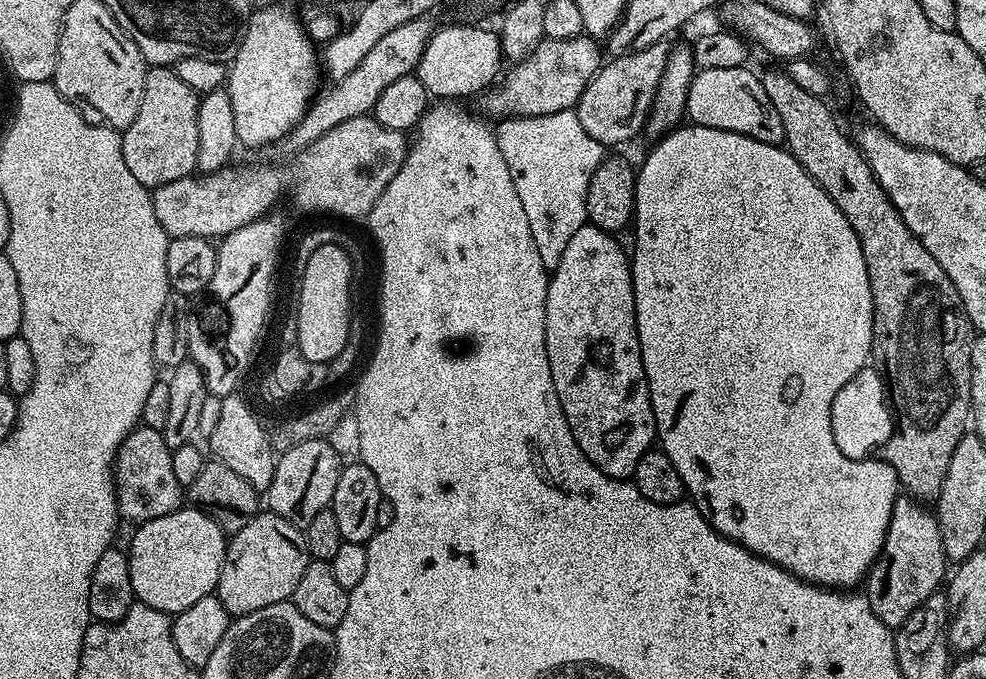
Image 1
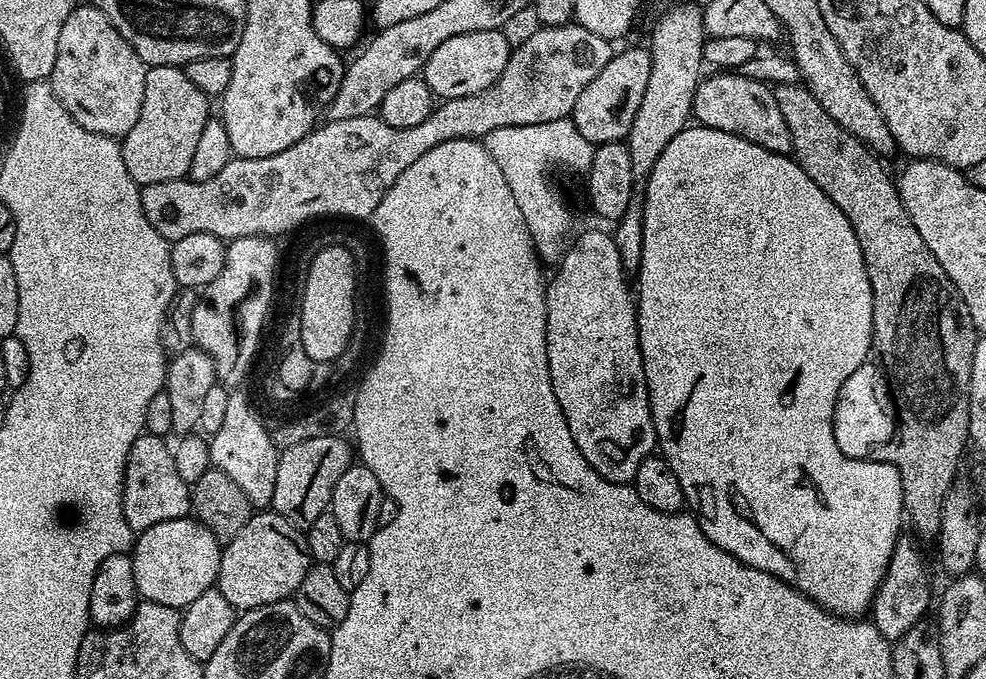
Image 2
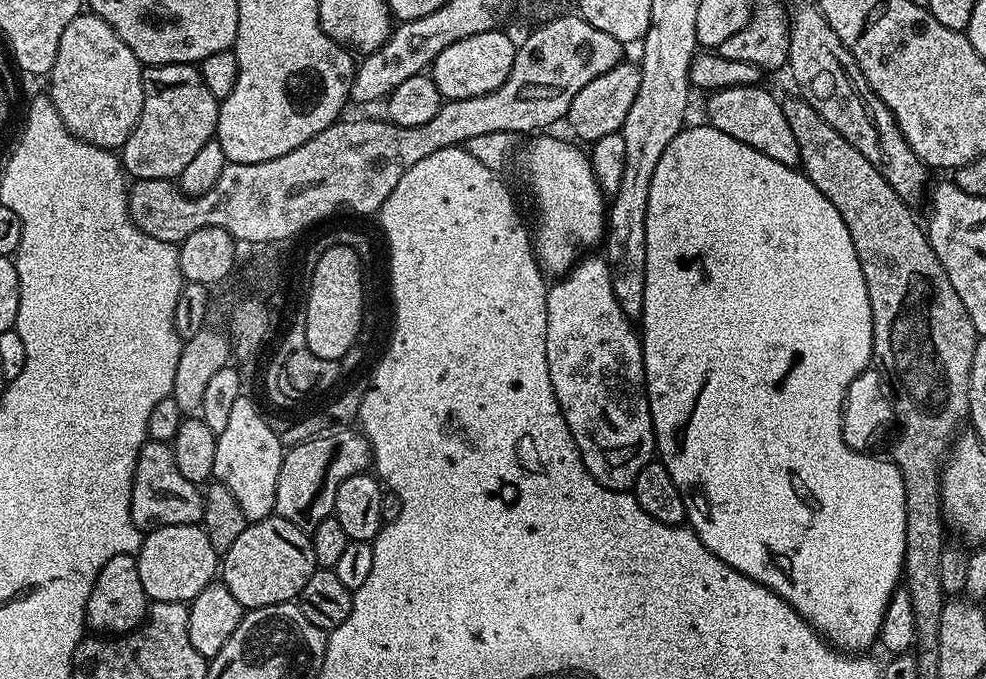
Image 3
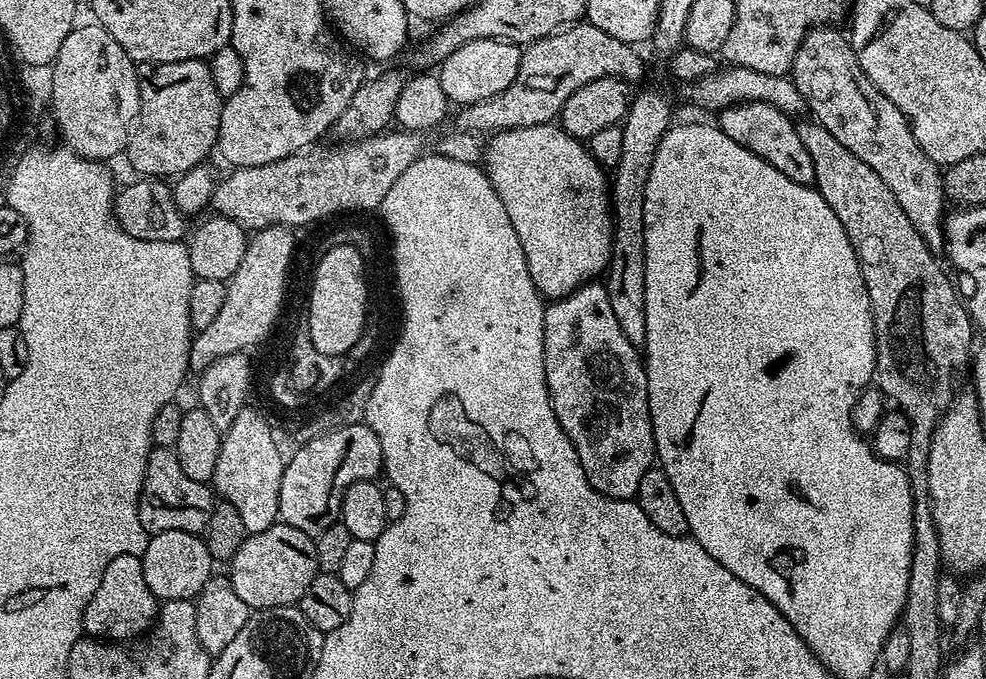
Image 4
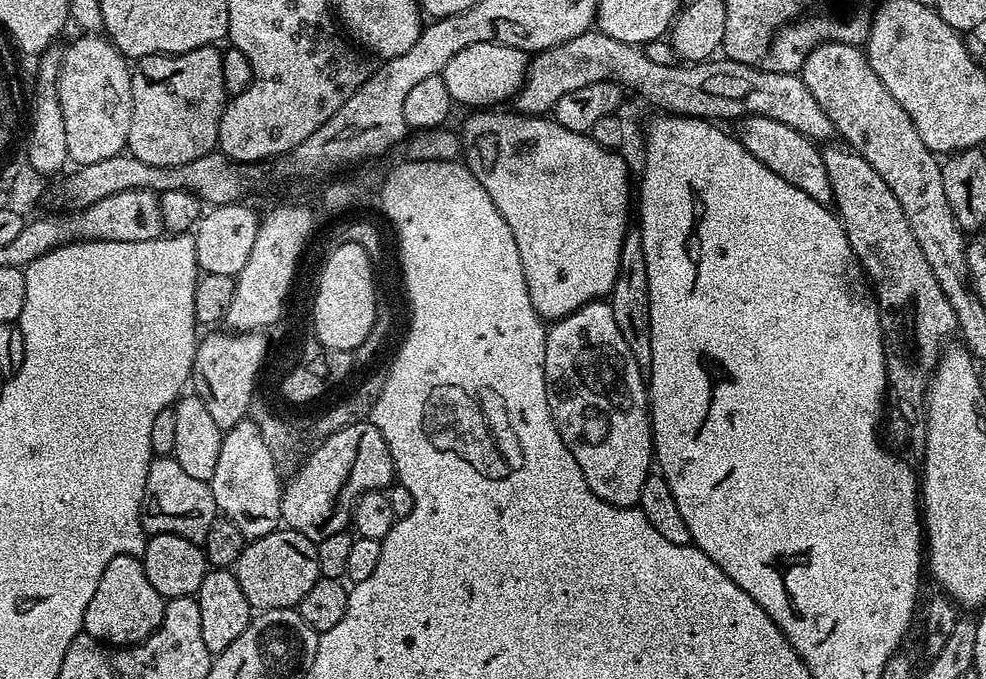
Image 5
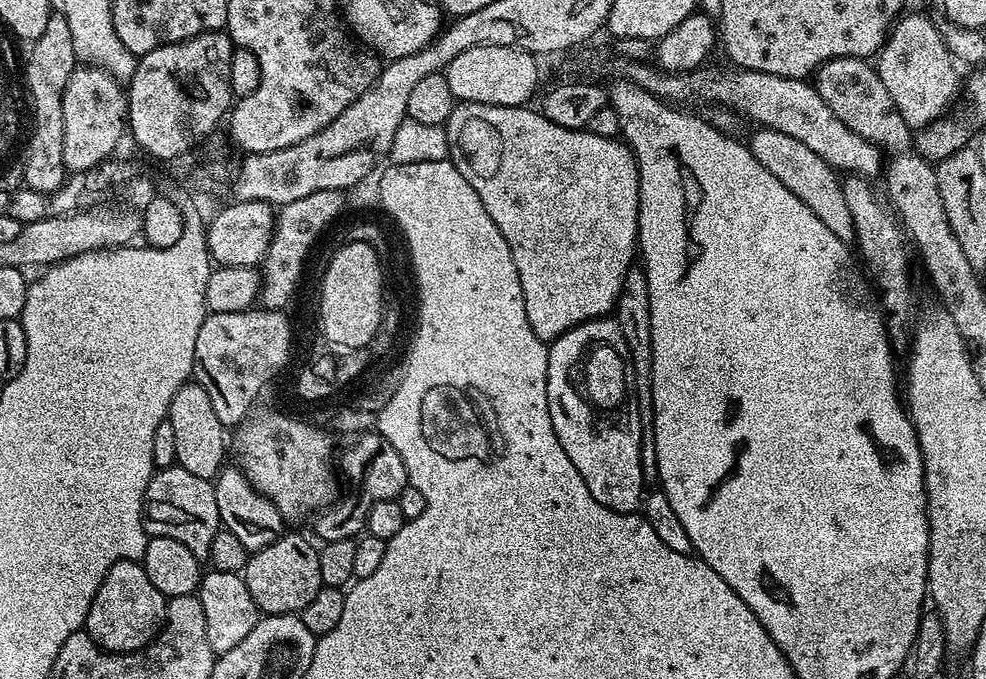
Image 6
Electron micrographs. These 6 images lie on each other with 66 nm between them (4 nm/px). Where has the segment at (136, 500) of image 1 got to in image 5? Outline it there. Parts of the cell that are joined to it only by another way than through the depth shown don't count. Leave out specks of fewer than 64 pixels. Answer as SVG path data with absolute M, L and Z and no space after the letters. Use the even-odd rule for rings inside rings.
M156 456L153 459L146 474L144 503L140 510L140 524L145 533L154 536L178 534L187 540L203 542L217 518L216 503L209 481L186 474L186 470L182 470L182 466L178 466L172 456Z

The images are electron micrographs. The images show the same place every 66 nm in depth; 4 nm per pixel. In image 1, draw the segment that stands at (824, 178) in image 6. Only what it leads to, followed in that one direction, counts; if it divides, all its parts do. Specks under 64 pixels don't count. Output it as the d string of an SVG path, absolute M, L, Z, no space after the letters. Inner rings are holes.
M748 66L736 69L702 69L690 82L690 90L684 107L692 124L710 126L718 130L730 130L734 134L746 134L758 142L784 144L782 117L766 95L763 79L755 76Z

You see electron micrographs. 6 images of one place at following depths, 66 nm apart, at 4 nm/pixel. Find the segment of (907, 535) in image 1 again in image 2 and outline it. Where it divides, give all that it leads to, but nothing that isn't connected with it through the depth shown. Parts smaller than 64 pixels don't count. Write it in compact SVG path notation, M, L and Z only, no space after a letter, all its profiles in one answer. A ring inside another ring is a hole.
M902 538L894 546L894 554L890 558L888 569L878 586L870 609L872 625L890 642L900 640L902 634L906 634L906 630L921 623L925 619L924 611L927 610L928 603L931 600L933 603L934 600L934 592L932 596L932 588L928 585L928 564L920 553L921 545L915 539L912 540Z

